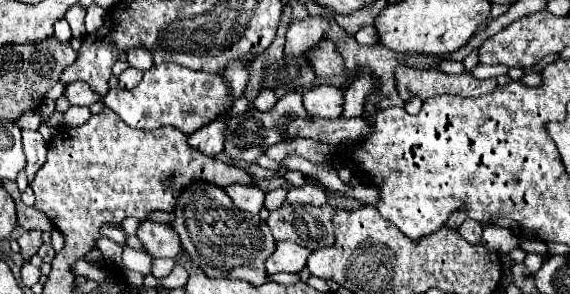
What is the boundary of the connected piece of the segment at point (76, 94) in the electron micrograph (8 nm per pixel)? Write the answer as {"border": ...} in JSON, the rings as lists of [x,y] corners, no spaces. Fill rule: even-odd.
{"border":[[[76,81],[76,83],[68,85],[62,95],[64,95],[72,105],[86,105],[86,107],[90,107],[92,103],[100,101],[100,97],[90,89],[90,85],[88,85],[88,83],[82,83],[82,81]]]}

